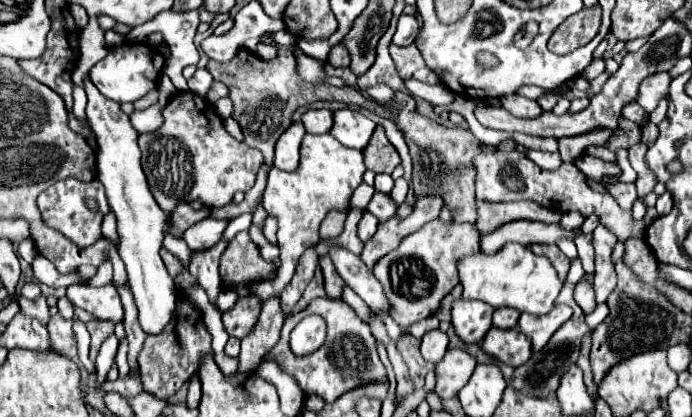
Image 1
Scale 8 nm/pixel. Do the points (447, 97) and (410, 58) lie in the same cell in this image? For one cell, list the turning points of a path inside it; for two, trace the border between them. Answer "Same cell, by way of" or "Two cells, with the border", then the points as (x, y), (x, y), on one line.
Two cells, with the border (405, 80), (416, 79), (417, 81), (421, 81), (429, 85), (437, 85), (440, 83)

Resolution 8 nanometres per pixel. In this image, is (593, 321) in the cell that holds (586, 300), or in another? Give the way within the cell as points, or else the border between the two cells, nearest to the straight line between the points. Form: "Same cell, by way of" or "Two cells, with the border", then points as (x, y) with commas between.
Two cells, with the border (586, 314), (591, 313), (591, 311), (593, 311), (593, 309), (595, 309), (595, 307), (597, 306)

